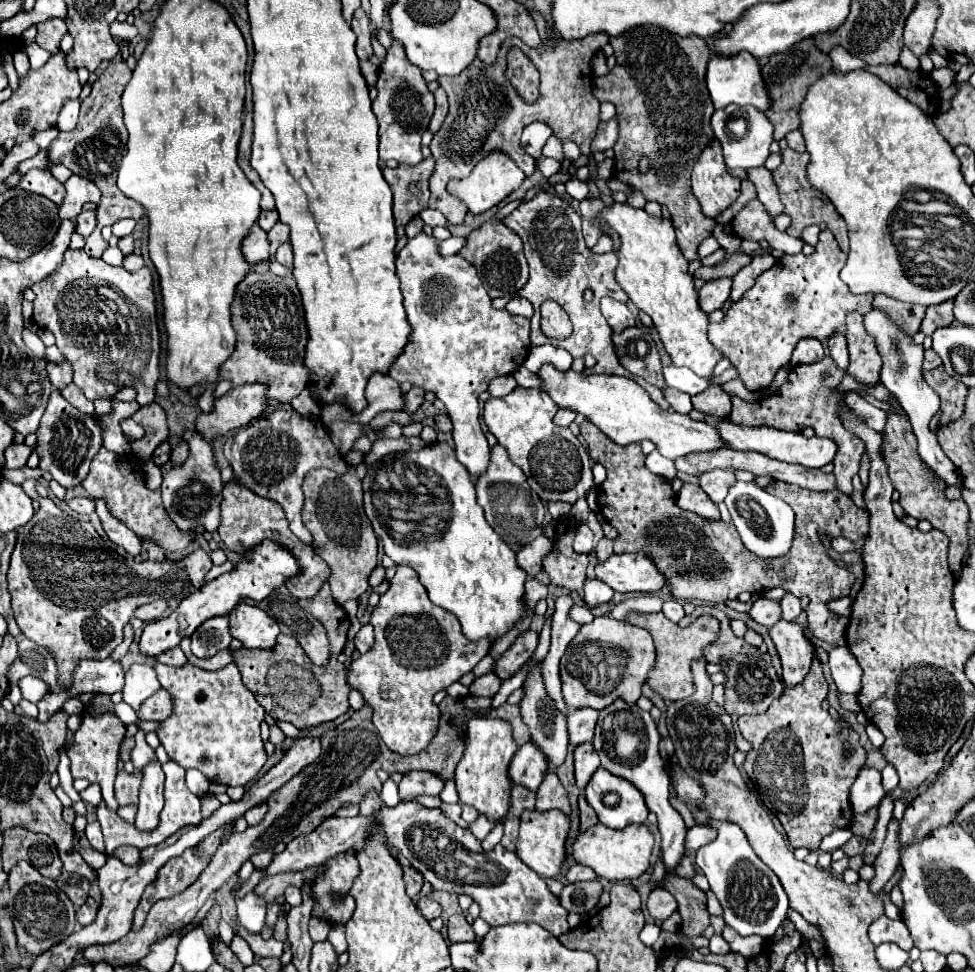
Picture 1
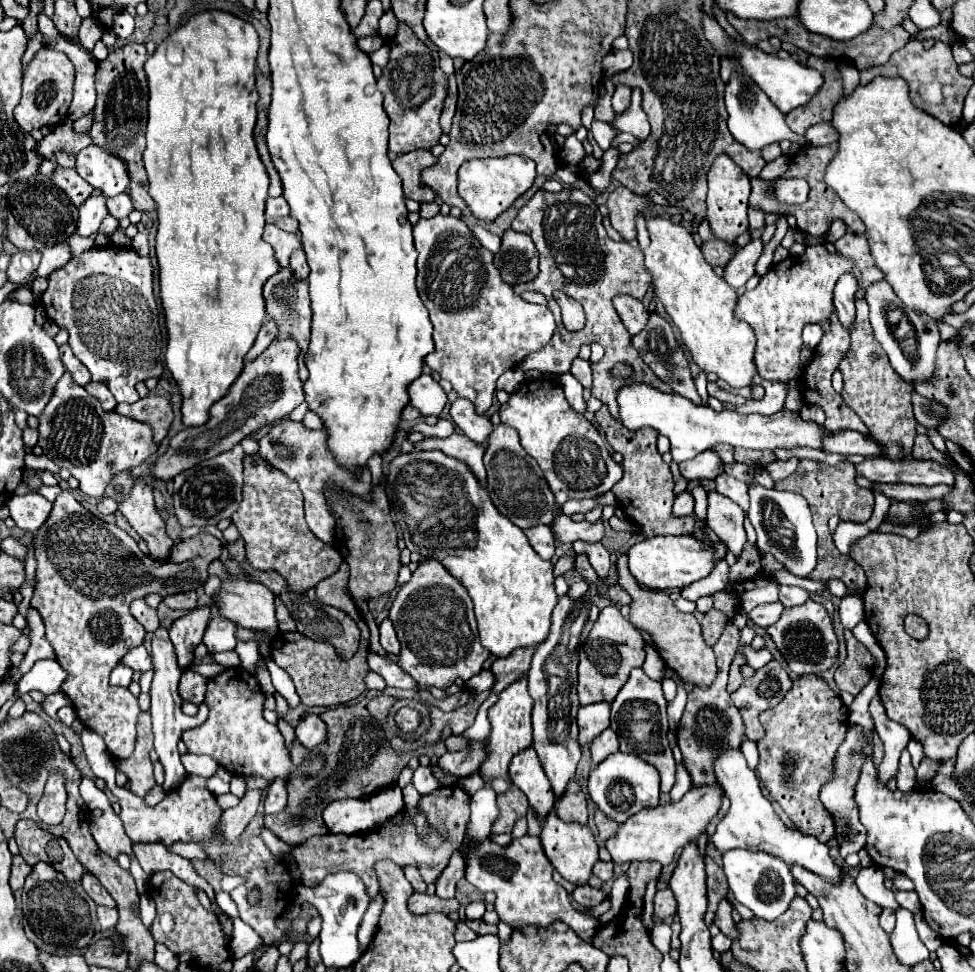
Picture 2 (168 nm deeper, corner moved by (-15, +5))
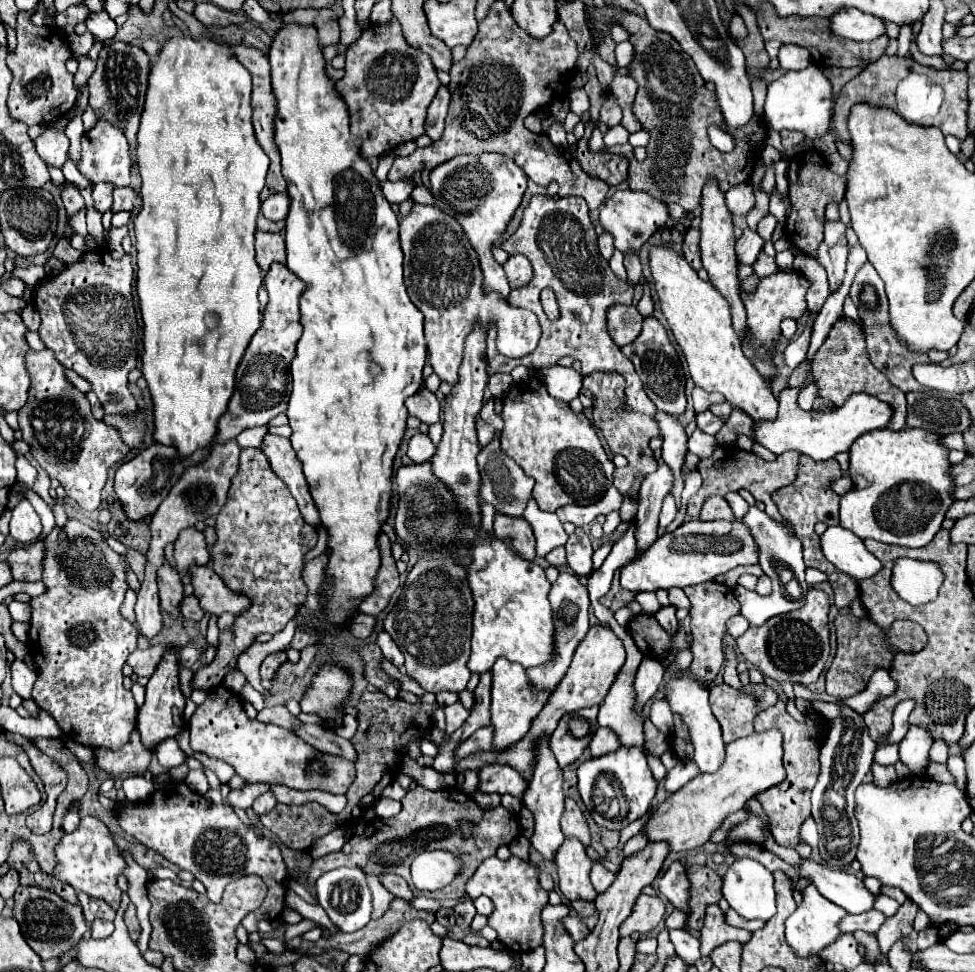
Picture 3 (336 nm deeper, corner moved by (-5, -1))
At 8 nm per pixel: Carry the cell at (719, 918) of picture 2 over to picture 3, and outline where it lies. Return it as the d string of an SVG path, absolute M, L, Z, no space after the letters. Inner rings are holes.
M717 904L707 908L707 916L705 916L705 926L701 930L701 954L709 956L717 946L725 944L725 942L749 942L751 932L749 930L741 930L741 928L733 928L725 922L723 912L719 910Z

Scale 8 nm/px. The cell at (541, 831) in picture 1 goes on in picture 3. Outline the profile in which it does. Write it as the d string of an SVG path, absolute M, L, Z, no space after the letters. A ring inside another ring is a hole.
M565 838L559 846L553 864L559 874L559 890L561 894L573 900L595 900L597 892L589 880L589 870L593 860L587 856L585 846L577 838Z

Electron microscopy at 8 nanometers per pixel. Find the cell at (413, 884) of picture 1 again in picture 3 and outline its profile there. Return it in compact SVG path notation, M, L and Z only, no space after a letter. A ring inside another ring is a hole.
M385 874L385 876L381 876L381 884L393 896L399 896L399 898L405 898L405 900L413 900L413 892L411 892L411 888L407 886L407 882L401 876L397 876L397 874Z

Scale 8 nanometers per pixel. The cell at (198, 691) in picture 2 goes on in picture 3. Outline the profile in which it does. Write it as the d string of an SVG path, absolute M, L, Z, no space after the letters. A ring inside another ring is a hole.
M259 448L241 450L239 470L229 488L229 500L217 516L217 544L211 548L211 554L213 570L231 590L247 594L253 606L235 618L231 632L219 636L215 660L193 674L193 690L219 686L257 634L277 634L285 628L307 598L303 568L305 556L315 544L317 530L303 522L295 498L285 482L273 474L265 454Z

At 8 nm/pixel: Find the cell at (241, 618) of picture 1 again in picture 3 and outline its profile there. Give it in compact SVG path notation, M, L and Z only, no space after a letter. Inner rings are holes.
M193 566L191 574L193 574L195 596L199 598L203 612L211 616L221 616L223 612L231 612L233 616L237 616L249 610L249 598L237 594L235 590L229 590L229 586L225 586L225 582L217 578L211 566Z

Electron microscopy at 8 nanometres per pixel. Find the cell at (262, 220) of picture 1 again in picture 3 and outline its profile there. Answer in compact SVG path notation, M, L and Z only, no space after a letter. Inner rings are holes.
M273 194L265 202L261 202L261 214L269 220L285 220L287 212L289 212L287 194Z

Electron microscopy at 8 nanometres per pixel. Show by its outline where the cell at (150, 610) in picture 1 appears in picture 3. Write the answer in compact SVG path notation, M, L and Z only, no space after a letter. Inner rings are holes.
M185 596L179 604L179 612L183 618L191 618L191 620L201 620L203 618L203 610L199 608L199 602L195 596Z

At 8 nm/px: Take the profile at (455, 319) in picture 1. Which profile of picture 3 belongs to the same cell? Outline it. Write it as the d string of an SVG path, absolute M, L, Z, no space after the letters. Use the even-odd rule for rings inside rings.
M415 204L409 216L401 218L399 226L401 226L401 248L405 254L403 270L405 270L407 294L425 316L425 342L429 350L429 364L443 382L451 386L457 384L459 378L457 370L463 362L465 338L473 332L475 324L479 324L481 330L485 330L485 334L489 332L491 326L497 326L497 352L507 358L521 358L537 348L537 342L541 338L541 326L537 322L537 314L525 308L509 306L501 294L497 294L495 290L485 290L481 278L481 264L477 262L477 252L473 250L473 246L469 246L469 238L465 238L465 232L461 230L455 218L449 218L449 214L441 212L437 206Z

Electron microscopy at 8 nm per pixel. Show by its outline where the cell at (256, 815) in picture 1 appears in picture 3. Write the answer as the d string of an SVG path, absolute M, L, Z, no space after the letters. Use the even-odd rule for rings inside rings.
M265 792L263 796L259 796L259 798L253 802L253 812L255 812L257 816L263 816L263 814L271 812L271 810L275 808L275 804L277 804L275 796L273 796L271 792Z

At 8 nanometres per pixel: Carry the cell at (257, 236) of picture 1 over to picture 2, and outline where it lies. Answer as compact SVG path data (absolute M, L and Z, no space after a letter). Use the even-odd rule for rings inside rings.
M267 222L265 224L265 234L263 234L265 242L269 242L275 250L275 258L279 260L279 266L281 268L289 268L289 256L293 250L301 248L301 242L295 234L287 234L279 228L275 228L273 222Z

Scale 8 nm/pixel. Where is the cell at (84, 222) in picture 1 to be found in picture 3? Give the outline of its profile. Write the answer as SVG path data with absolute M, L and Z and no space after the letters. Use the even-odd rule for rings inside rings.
M131 186L127 188L115 188L113 190L113 206L111 212L121 212L121 210L133 210L133 202L135 202L137 194Z

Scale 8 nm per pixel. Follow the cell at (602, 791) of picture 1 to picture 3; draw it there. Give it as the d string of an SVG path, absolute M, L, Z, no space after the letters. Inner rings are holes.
M619 748L601 758L591 758L579 766L577 776L581 800L585 802L593 820L607 830L623 830L627 824L641 818L649 810L657 788L645 754L639 748Z

